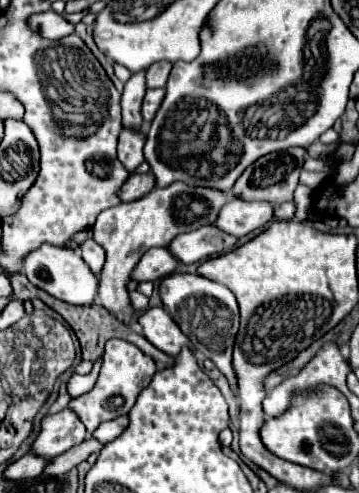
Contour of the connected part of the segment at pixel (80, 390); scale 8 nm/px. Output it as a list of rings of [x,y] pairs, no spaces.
[[[99,358],[99,360],[93,364],[93,368],[87,376],[81,376],[81,374],[73,374],[73,376],[71,376],[71,380],[69,380],[69,384],[67,384],[67,390],[69,390],[69,394],[71,394],[73,398],[85,394],[87,390],[91,390],[93,386],[95,386],[102,363],[103,359]]]

